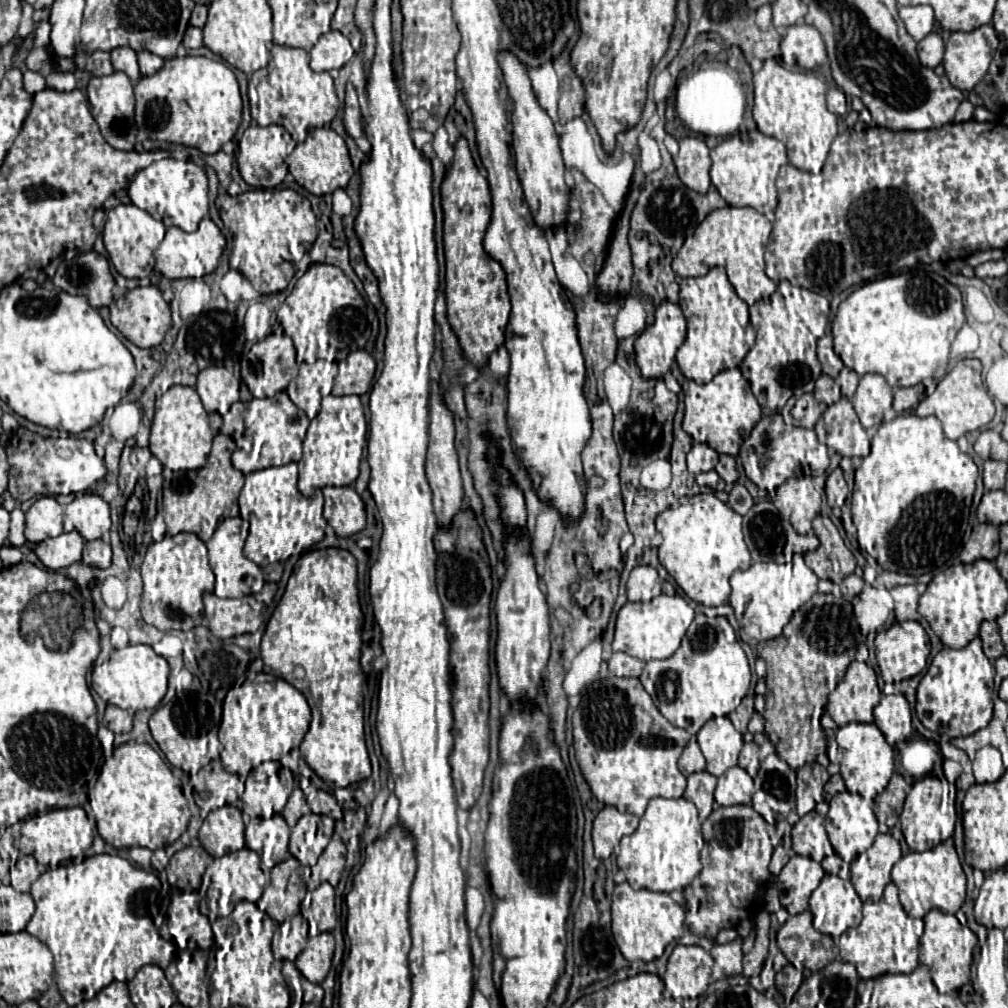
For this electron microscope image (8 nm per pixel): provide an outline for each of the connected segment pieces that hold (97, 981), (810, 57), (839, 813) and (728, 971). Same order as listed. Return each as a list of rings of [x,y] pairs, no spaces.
[[[96,854],[84,858],[84,862],[80,864],[58,866],[52,872],[44,872],[32,884],[30,894],[36,902],[36,912],[30,918],[26,932],[42,940],[54,954],[54,980],[68,1006],[76,1006],[84,1000],[94,998],[102,988],[106,988],[114,980],[130,982],[136,972],[146,964],[156,964],[160,968],[166,968],[170,964],[177,948],[158,934],[148,914],[146,902],[146,894],[152,894],[158,888],[162,886],[156,874],[132,866],[128,860],[120,858],[117,854]]]
[[[804,22],[788,26],[788,32],[780,42],[780,50],[782,50],[784,64],[790,68],[812,70],[828,62],[820,32]]]
[[[842,792],[830,800],[830,810],[826,814],[826,832],[828,832],[830,844],[834,846],[836,854],[840,854],[844,862],[852,862],[858,854],[866,852],[872,846],[878,834],[878,820],[872,808],[874,808],[872,802],[850,792]]]
[[[742,936],[728,944],[714,944],[710,950],[714,958],[714,968],[712,968],[712,978],[718,980],[722,976],[738,976],[742,974]]]

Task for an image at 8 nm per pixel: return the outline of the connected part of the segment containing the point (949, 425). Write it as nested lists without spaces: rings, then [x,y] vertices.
[[[974,358],[972,360],[960,360],[954,366],[954,370],[944,376],[944,380],[938,384],[934,394],[926,396],[918,404],[916,414],[918,416],[936,416],[942,422],[944,434],[950,440],[958,440],[960,436],[986,426],[994,418],[994,402],[984,388],[980,360],[974,360]]]

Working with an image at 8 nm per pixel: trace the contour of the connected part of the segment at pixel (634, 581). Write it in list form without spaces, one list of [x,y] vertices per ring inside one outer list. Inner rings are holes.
[[[636,566],[626,582],[630,602],[648,602],[660,594],[662,580],[652,566]]]

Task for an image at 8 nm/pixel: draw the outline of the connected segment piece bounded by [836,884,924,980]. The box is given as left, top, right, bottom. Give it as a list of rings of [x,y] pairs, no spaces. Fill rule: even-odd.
[[[888,884],[878,902],[864,902],[860,926],[846,930],[836,943],[841,960],[854,964],[858,976],[864,980],[882,974],[910,974],[919,965],[919,938],[923,931],[923,919],[910,918],[898,900],[896,886]]]

